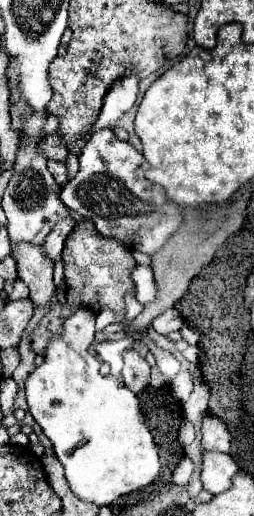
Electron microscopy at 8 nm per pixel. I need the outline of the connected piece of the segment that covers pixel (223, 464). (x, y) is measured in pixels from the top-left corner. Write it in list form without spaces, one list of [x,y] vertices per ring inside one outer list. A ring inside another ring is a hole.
[[[210,451],[204,455],[200,479],[206,491],[210,491],[212,495],[218,495],[232,485],[232,477],[236,471],[238,471],[238,465],[230,455],[220,451]]]

